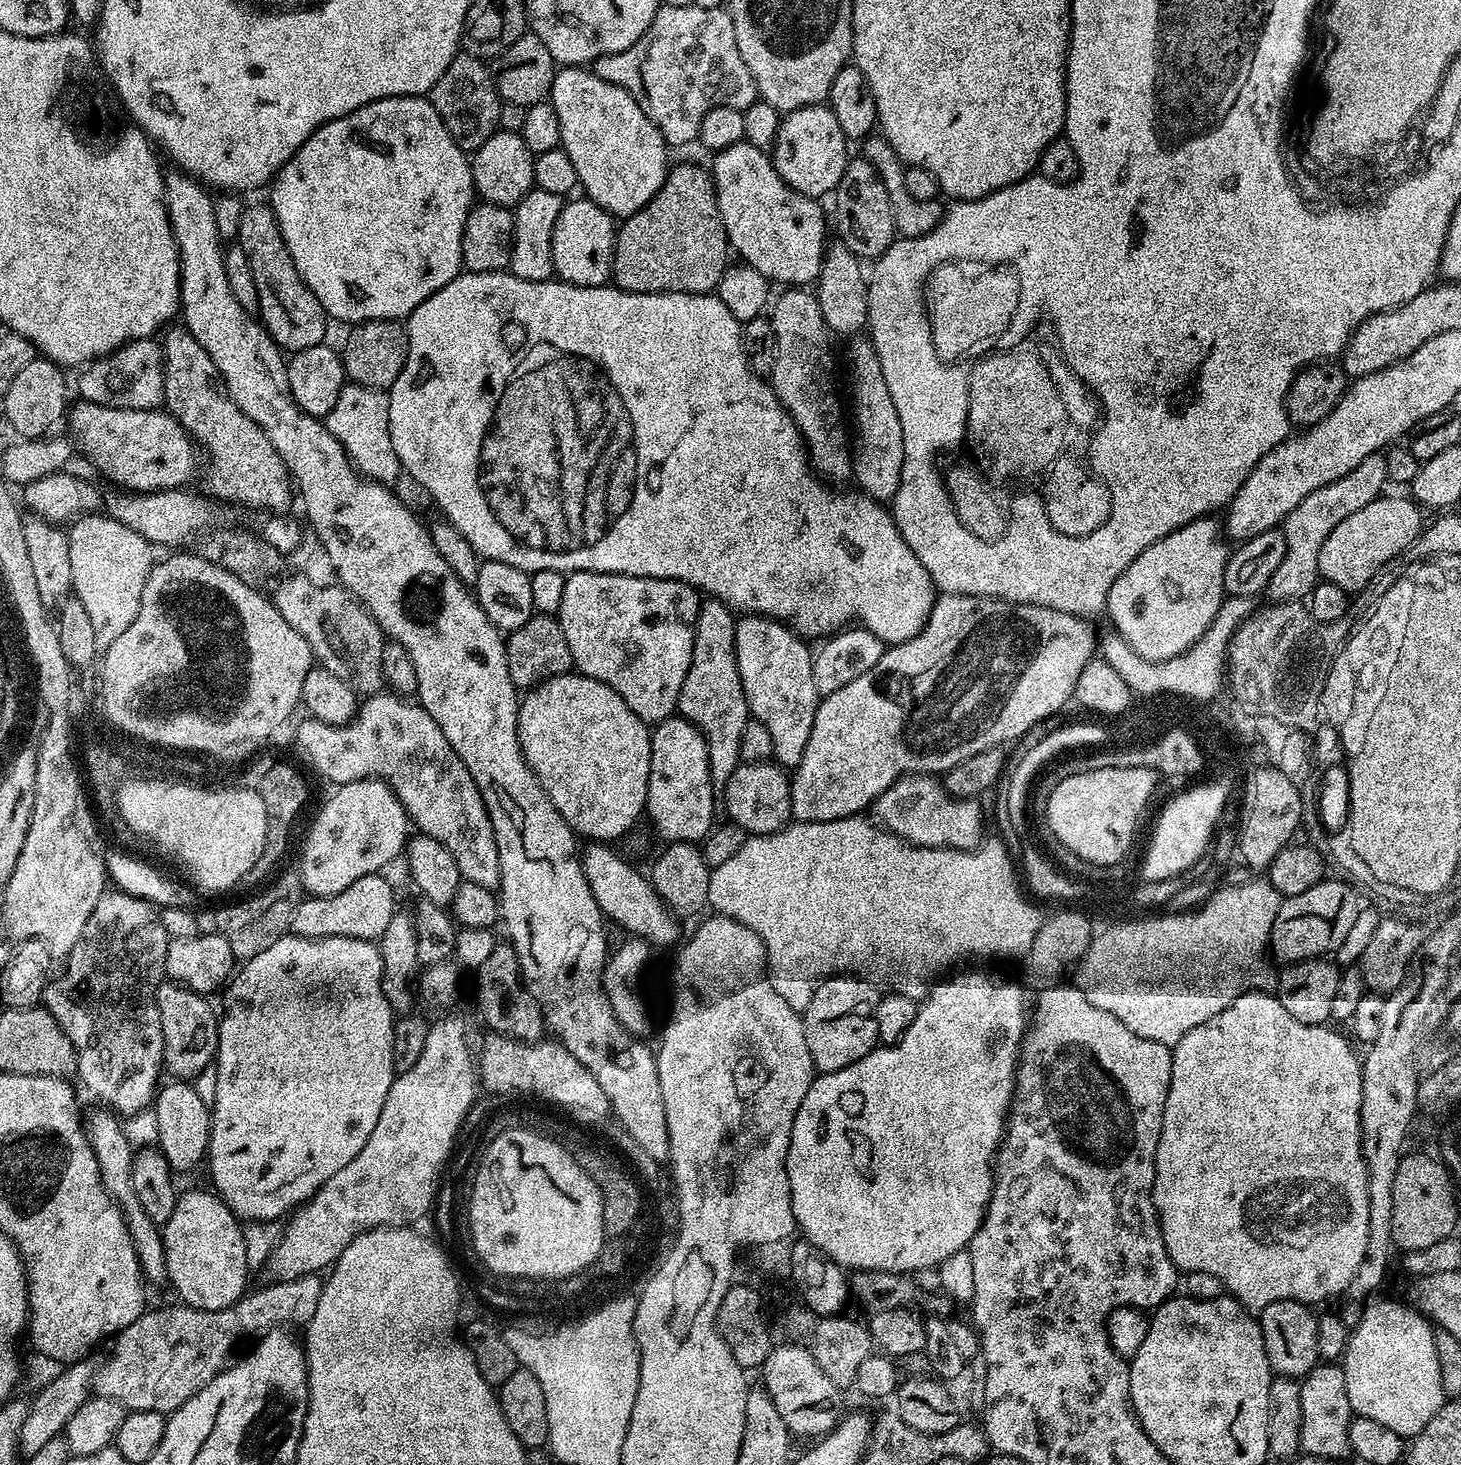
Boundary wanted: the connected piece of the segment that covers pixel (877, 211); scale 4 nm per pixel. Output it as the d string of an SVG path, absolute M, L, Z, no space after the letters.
M863 158L849 159L846 170L842 174L842 178L838 182L834 193L836 199L836 224L834 220L834 228L838 231L839 239L843 240L844 245L854 253L854 255L867 258L879 258L888 247L891 246L893 240L897 239L896 227L894 226L894 218L890 210L890 198L886 194L886 186L882 186L882 178L878 178L878 174L874 170L874 166L870 166L870 162Z

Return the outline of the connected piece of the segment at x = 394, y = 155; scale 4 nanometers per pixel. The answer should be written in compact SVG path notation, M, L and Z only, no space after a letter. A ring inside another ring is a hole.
M391 96L378 102L370 102L342 118L323 124L301 148L288 159L271 181L272 200L270 207L276 215L286 250L294 258L294 266L306 282L308 289L318 298L320 305L333 321L349 320L355 326L366 320L403 321L430 294L442 290L455 276L461 275L462 234L466 226L468 213L474 207L474 189L472 186L472 165L469 157L456 145L454 138L446 130L438 110L434 110L431 99L424 96Z

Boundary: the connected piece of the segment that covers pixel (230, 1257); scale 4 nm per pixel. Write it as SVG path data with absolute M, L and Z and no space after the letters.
M200 1188L194 1189L193 1192L181 1191L176 1198L174 1214L170 1214L170 1218L162 1226L164 1250L166 1252L166 1270L168 1271L167 1283L169 1285L172 1284L173 1290L181 1296L177 1297L189 1308L197 1308L198 1310L223 1310L224 1308L229 1308L234 1302L238 1302L240 1297L245 1295L246 1289L249 1287L247 1284L250 1269L248 1267L248 1259L246 1258L246 1242L244 1241L244 1228L242 1227L241 1221L226 1206L226 1202L216 1195L215 1191L207 1191L203 1192Z

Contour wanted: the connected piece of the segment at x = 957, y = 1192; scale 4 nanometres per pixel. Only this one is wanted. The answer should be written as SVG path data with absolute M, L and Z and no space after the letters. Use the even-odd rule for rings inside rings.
M960 972L957 976L949 975L949 980L941 979L933 983L927 996L916 1009L914 1022L910 1022L910 1030L902 1034L896 1044L885 1044L872 1049L866 1058L854 1062L837 1072L825 1072L817 1075L812 1081L810 1090L806 1090L806 1098L802 1098L802 1106L798 1106L798 1114L794 1114L794 1122L790 1130L790 1146L786 1154L786 1174L790 1178L790 1198L792 1209L796 1219L796 1227L802 1233L803 1239L810 1241L818 1250L822 1250L828 1259L833 1260L845 1270L863 1270L866 1272L899 1272L901 1274L914 1274L923 1268L934 1268L941 1264L950 1254L962 1252L967 1249L968 1243L974 1238L978 1226L984 1217L984 1211L988 1205L988 1199L992 1193L992 1181L994 1179L994 1157L996 1149L1000 1147L1000 1141L1004 1139L1004 1129L1008 1118L1008 1110L1012 1106L1012 1094L1016 1090L1016 1065L1020 1058L1020 1046L1024 1042L1026 1029L1030 1023L1030 1000L1024 997L1024 992L1012 980L1003 980L992 972Z

